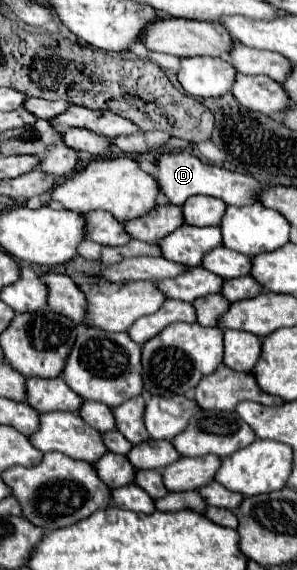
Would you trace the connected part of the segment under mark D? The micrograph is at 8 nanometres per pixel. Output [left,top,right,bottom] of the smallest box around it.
[156,151,264,207]

